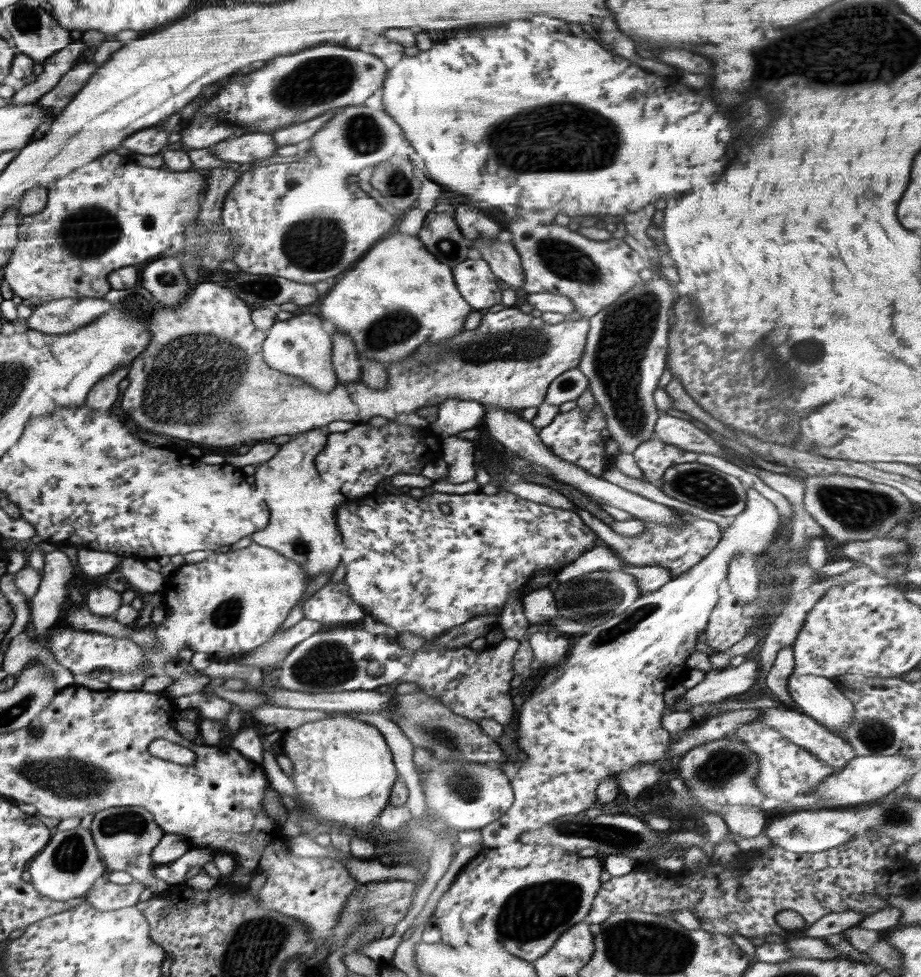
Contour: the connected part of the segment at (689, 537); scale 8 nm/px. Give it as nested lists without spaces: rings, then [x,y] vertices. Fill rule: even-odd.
[[[576,508],[574,512],[580,519],[594,531],[601,544],[605,545],[612,553],[620,557],[626,565],[630,566],[663,566],[673,577],[680,576],[683,572],[706,559],[722,538],[720,526],[710,520],[691,519],[691,523],[681,527],[663,525],[656,522],[645,522],[645,530],[634,537],[616,533],[590,512]]]

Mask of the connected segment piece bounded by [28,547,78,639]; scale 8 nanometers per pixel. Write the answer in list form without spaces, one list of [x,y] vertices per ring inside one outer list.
[[[57,547],[44,556],[42,584],[34,597],[28,599],[33,639],[53,627],[66,600],[67,583],[78,573],[68,556]]]

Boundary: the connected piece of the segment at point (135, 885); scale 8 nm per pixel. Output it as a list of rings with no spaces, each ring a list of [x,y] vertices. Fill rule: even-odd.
[[[105,880],[85,894],[85,901],[94,906],[96,910],[104,912],[118,910],[119,908],[134,906],[144,889],[145,885],[136,880],[126,885]]]

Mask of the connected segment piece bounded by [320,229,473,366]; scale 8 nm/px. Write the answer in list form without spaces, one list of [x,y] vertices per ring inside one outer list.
[[[395,229],[369,252],[354,266],[354,270],[336,282],[320,306],[322,321],[353,340],[360,360],[374,359],[388,366],[407,359],[423,342],[443,343],[464,330],[465,318],[473,308],[456,288],[452,267],[438,262],[417,235],[410,236]]]

